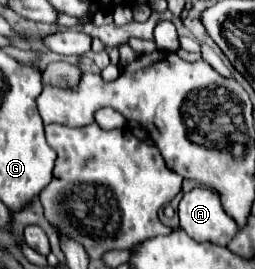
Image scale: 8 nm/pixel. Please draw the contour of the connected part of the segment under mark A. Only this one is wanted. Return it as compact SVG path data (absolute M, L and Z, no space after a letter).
M206 186L186 192L178 208L180 228L198 242L226 246L236 236L236 222L222 210L220 198Z

